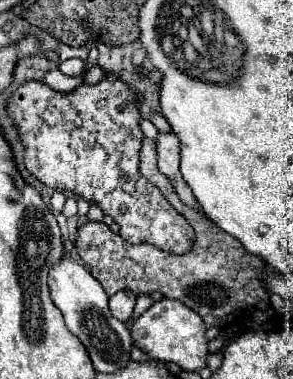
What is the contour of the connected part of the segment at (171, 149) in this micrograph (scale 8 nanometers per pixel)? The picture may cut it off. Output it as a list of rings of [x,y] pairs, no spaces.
[[[160,132],[158,138],[156,138],[156,152],[158,152],[160,172],[170,178],[180,200],[184,204],[192,206],[194,210],[200,210],[192,190],[188,188],[188,184],[184,182],[184,178],[180,174],[180,142],[178,142],[178,138],[172,132]]]

